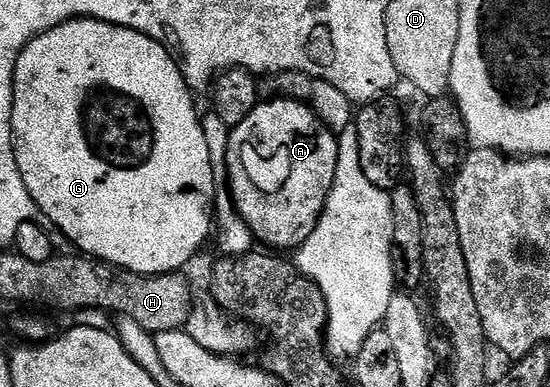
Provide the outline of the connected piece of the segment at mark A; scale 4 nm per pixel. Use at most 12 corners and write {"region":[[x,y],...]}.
{"region":[[261,100],[231,126],[226,181],[253,238],[310,239],[337,134],[311,104]]}

